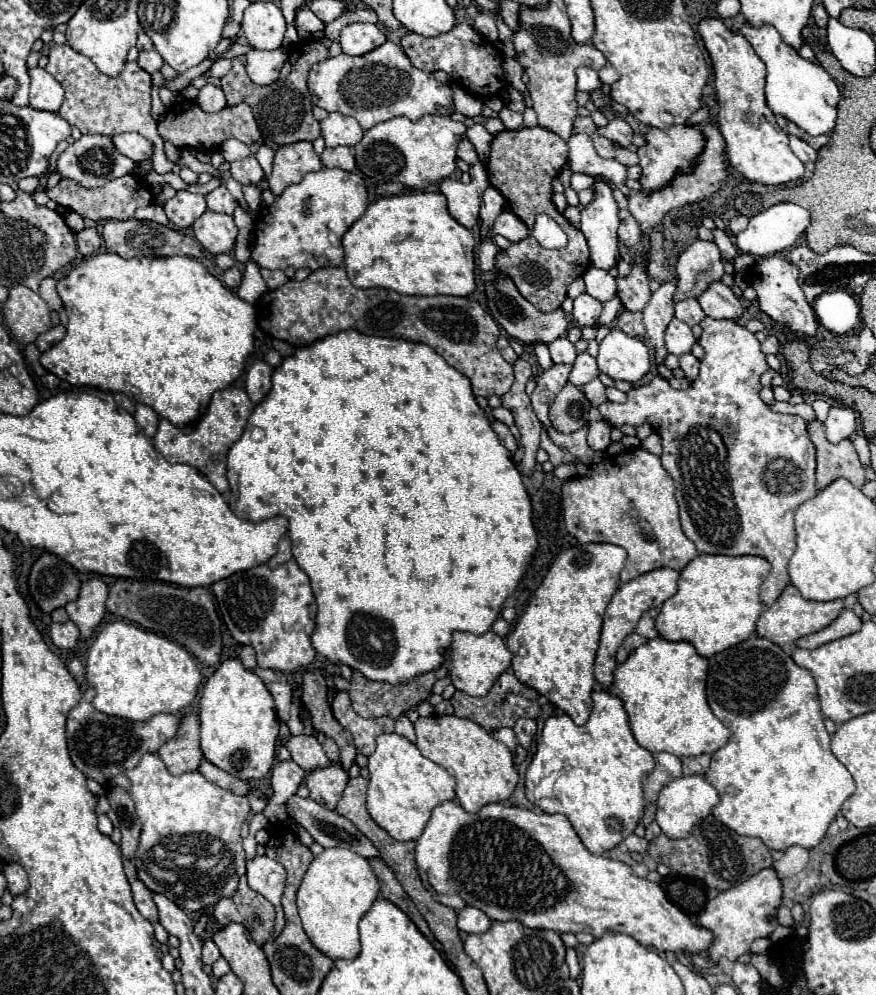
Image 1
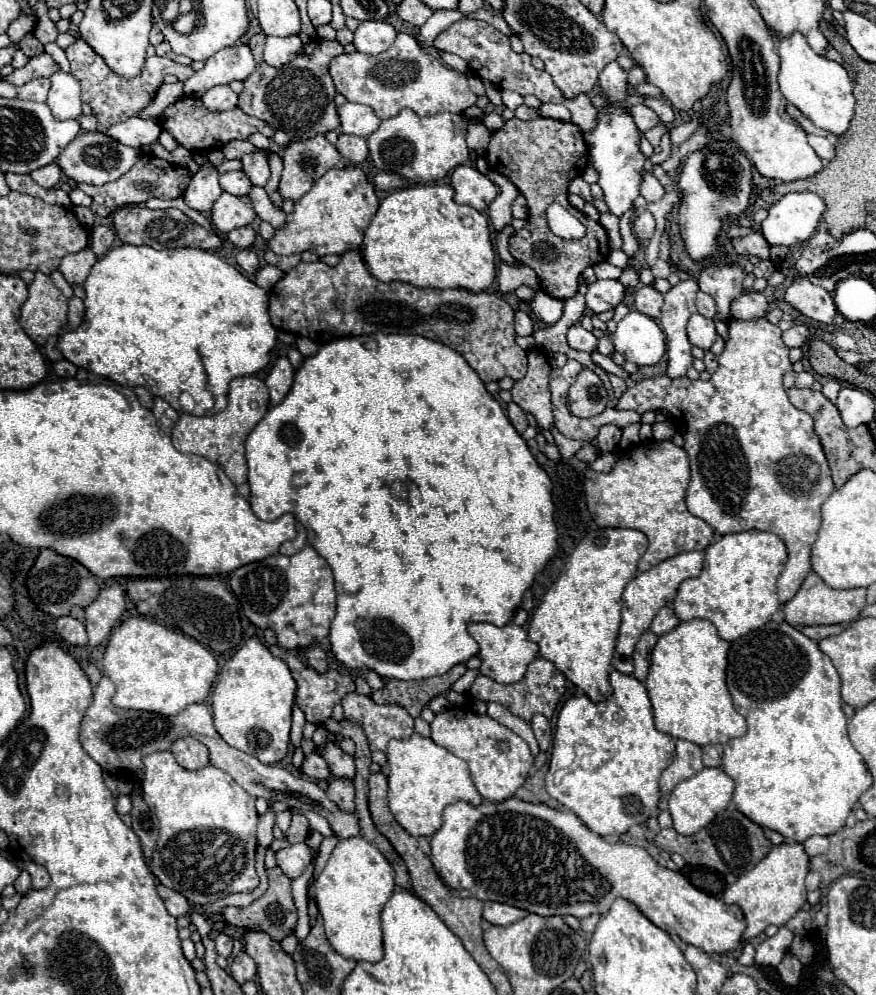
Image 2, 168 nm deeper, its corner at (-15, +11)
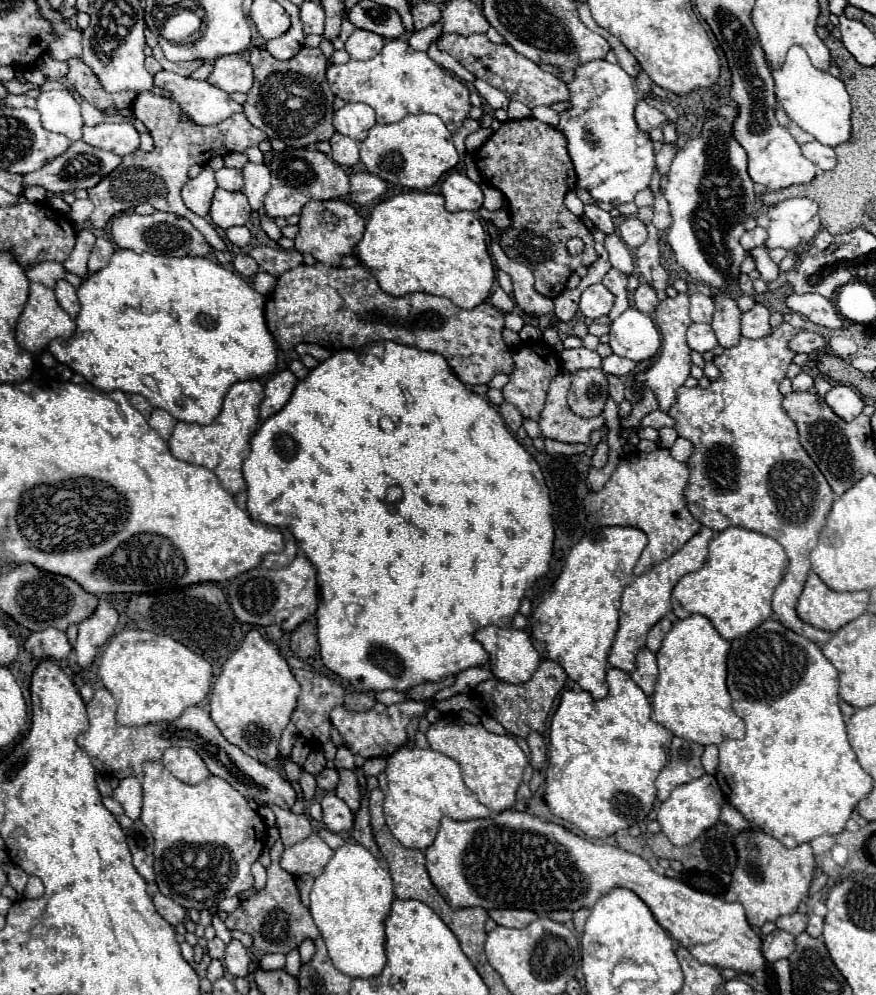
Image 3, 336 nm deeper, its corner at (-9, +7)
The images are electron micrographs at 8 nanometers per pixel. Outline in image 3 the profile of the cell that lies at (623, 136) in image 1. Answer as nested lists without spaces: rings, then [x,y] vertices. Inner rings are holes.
[[[638,101],[634,115],[636,115],[636,125],[638,125],[638,129],[642,129],[642,131],[646,131],[646,133],[652,131],[652,129],[656,129],[656,127],[660,127],[662,121],[666,119],[658,109],[650,107],[650,105],[644,103],[644,101]]]

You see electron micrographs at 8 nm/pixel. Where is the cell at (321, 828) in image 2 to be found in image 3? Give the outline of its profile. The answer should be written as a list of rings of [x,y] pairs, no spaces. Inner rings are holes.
[[[322,829],[318,832],[318,835],[331,847],[336,850],[338,847],[344,845],[345,841],[339,834],[333,834],[332,832]]]

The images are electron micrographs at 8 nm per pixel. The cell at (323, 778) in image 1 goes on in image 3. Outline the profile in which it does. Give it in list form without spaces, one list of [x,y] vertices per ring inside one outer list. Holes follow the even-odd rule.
[[[334,791],[326,793],[324,799],[322,799],[322,811],[324,811],[324,825],[334,831],[334,833],[340,833],[340,831],[350,831],[352,829],[352,823],[354,823],[354,813],[350,811],[350,807],[340,799],[336,797]]]

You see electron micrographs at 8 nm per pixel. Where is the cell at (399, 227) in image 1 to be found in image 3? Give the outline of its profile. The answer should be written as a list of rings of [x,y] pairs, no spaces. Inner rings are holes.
[[[410,191],[378,203],[354,255],[394,297],[422,291],[448,297],[462,309],[474,309],[490,295],[494,283],[494,265],[480,219],[470,211],[446,211],[444,197],[438,193]]]

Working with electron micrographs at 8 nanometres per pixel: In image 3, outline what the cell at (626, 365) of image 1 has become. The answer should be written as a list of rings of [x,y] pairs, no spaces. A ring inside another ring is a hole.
[[[630,307],[610,325],[610,347],[618,357],[626,357],[634,363],[642,363],[654,357],[660,349],[660,333],[654,321]]]

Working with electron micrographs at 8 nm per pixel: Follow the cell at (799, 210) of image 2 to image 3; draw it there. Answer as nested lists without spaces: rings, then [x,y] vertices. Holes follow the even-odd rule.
[[[786,199],[772,207],[768,213],[770,225],[768,225],[768,239],[766,247],[782,247],[782,249],[794,249],[800,243],[800,227],[808,223],[818,211],[818,203],[812,199]]]

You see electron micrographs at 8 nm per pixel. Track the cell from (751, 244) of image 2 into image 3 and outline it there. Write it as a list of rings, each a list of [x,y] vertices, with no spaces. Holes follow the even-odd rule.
[[[760,245],[760,247],[752,249],[752,251],[748,251],[748,255],[754,259],[756,269],[760,271],[760,275],[762,275],[764,281],[774,281],[774,279],[778,277],[778,265],[770,259],[768,249],[766,249],[764,245]]]

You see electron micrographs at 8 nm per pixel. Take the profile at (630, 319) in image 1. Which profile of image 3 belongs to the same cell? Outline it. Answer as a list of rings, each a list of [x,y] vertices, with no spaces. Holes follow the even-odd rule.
[[[644,283],[644,285],[640,285],[640,287],[632,293],[632,303],[634,303],[634,307],[636,307],[638,311],[650,315],[650,313],[656,309],[656,305],[658,305],[658,297],[656,297],[654,289],[652,289],[648,283]]]

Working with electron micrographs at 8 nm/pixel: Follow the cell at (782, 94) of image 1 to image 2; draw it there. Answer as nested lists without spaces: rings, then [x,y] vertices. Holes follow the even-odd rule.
[[[794,33],[788,39],[778,41],[778,55],[780,55],[780,91],[798,107],[816,127],[826,129],[834,135],[846,133],[854,115],[854,95],[852,95],[852,81],[846,69],[840,63],[834,63],[822,55],[816,55],[812,47],[800,33]]]

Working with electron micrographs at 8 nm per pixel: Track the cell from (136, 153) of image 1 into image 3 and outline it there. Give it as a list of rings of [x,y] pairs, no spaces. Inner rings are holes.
[[[102,123],[96,127],[84,127],[82,139],[98,149],[106,149],[118,155],[128,155],[138,149],[140,135],[132,123]]]

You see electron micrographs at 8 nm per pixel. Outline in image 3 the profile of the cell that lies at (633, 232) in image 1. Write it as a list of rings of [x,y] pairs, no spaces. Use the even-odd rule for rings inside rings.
[[[628,217],[624,221],[620,221],[618,225],[618,235],[622,237],[622,241],[630,247],[640,247],[642,243],[646,243],[648,239],[648,231],[646,225],[638,219],[638,217]]]

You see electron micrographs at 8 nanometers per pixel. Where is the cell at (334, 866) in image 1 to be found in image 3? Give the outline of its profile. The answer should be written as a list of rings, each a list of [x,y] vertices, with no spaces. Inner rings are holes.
[[[344,843],[338,847],[324,867],[324,871],[316,877],[312,893],[310,893],[310,913],[320,929],[320,935],[328,947],[328,955],[334,967],[350,977],[374,977],[382,973],[386,965],[384,955],[384,919],[390,913],[390,903],[394,901],[392,893],[392,877],[390,871],[362,845]]]

